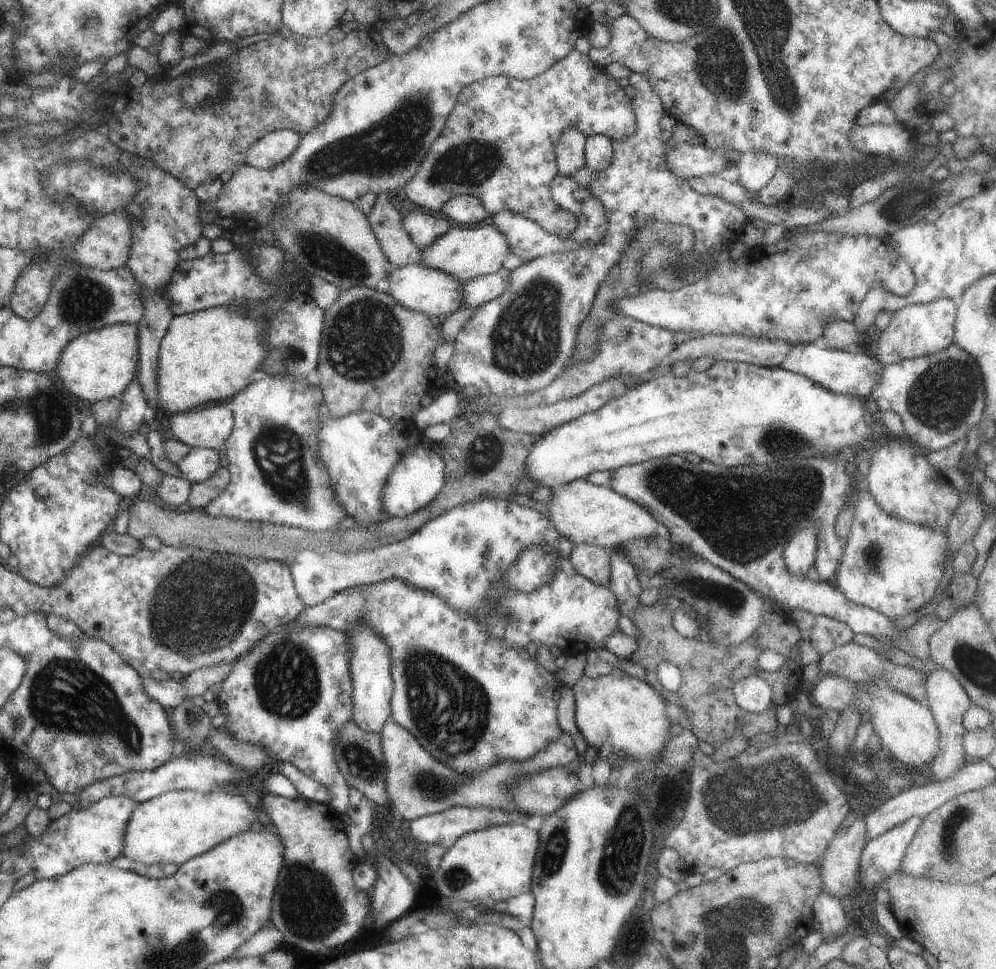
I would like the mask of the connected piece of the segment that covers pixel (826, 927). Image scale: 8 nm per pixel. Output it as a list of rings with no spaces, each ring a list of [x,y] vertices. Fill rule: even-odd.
[[[820,890],[817,898],[813,901],[812,909],[813,918],[819,923],[817,932],[823,934],[821,944],[837,940],[839,930],[843,930],[848,923],[843,914],[841,899],[829,896],[829,892],[825,892],[825,890]]]

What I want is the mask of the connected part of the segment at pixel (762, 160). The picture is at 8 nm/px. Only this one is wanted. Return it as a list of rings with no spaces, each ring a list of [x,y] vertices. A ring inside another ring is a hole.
[[[747,150],[739,153],[736,160],[738,170],[737,182],[749,194],[761,193],[763,186],[775,174],[775,168],[779,166],[777,156],[771,152],[759,152],[759,150]]]

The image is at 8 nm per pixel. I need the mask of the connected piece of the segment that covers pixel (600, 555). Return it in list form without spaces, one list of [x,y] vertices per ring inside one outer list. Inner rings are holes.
[[[576,544],[569,552],[569,564],[573,570],[601,586],[608,586],[610,580],[610,550],[590,544]]]

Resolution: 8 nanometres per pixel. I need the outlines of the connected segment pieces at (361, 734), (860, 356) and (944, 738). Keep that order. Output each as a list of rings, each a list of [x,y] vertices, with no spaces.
[[[349,721],[335,732],[333,754],[335,764],[348,786],[359,790],[374,806],[389,805],[385,794],[385,764],[383,764],[378,732],[365,732],[357,728],[353,721]]]
[[[799,343],[785,354],[778,367],[799,374],[811,380],[813,384],[827,388],[829,392],[865,400],[870,396],[873,386],[877,384],[877,374],[881,372],[883,365],[875,358],[871,358],[866,351],[848,352],[830,349],[821,343]]]
[[[935,664],[932,672],[928,675],[925,681],[925,692],[927,692],[927,707],[932,714],[932,718],[939,732],[939,750],[931,762],[929,768],[930,780],[939,782],[945,778],[951,778],[953,774],[957,774],[957,770],[961,770],[961,766],[967,760],[963,752],[961,736],[965,734],[961,718],[963,712],[970,707],[970,700],[963,687],[957,682],[957,679],[945,670],[943,666]]]

